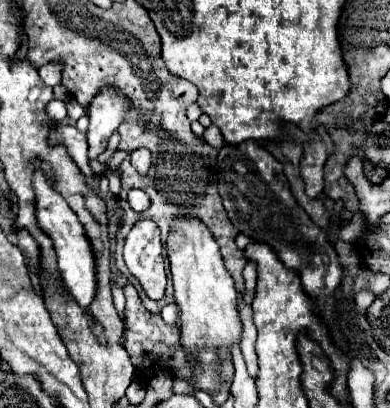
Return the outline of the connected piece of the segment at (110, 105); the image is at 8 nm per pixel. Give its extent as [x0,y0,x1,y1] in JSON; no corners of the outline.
[88,87,130,161]

